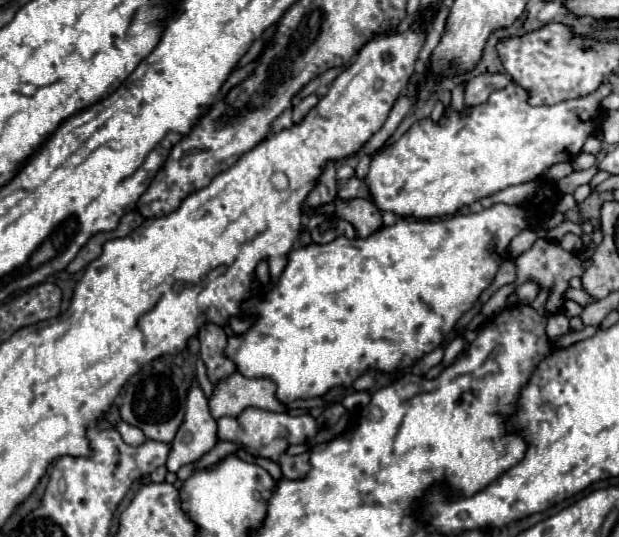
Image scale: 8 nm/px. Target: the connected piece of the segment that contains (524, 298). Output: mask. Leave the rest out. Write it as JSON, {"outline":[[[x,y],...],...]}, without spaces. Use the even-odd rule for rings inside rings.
{"outline":[[[527,282],[527,284],[523,284],[523,286],[519,286],[515,290],[515,294],[517,294],[517,298],[519,298],[521,304],[531,304],[535,300],[537,292],[539,292],[539,286],[533,284],[533,282]]]}

